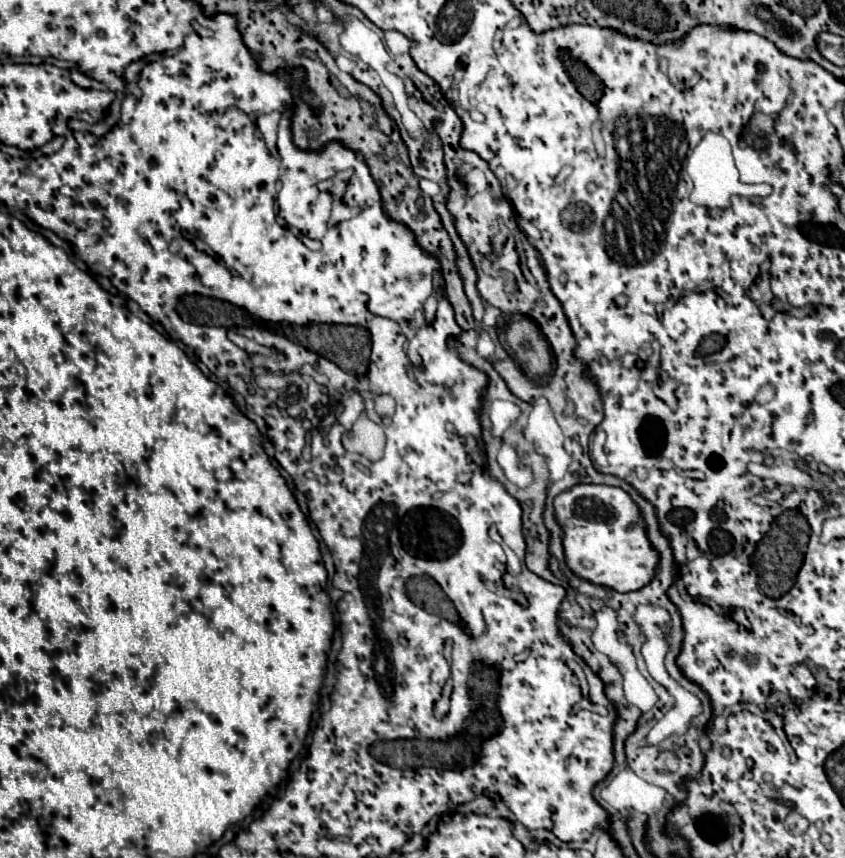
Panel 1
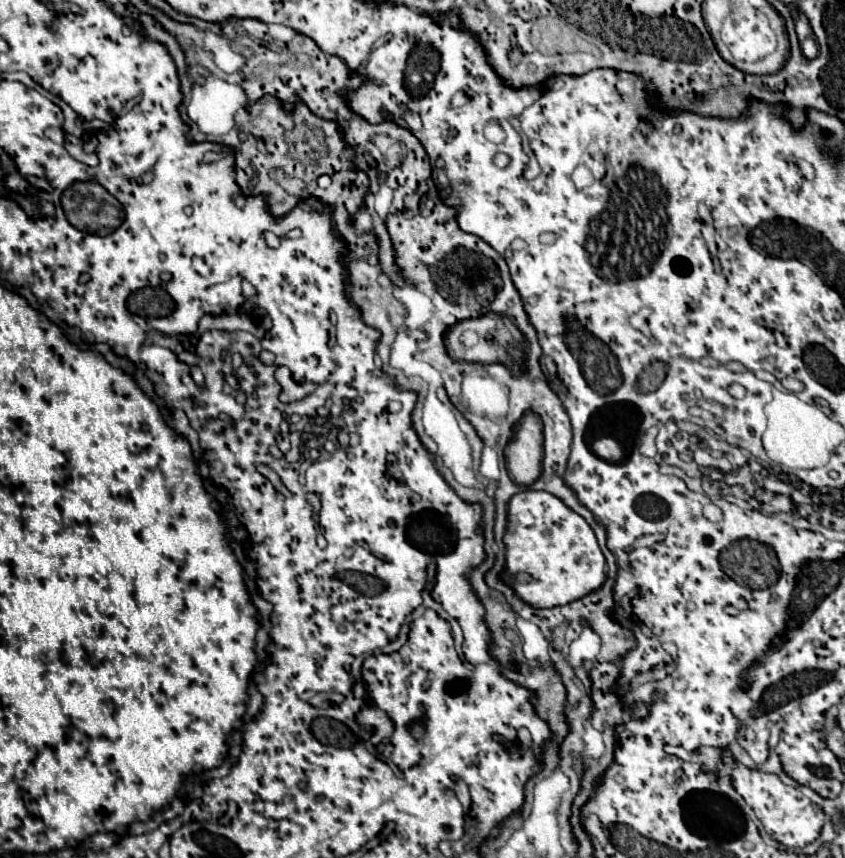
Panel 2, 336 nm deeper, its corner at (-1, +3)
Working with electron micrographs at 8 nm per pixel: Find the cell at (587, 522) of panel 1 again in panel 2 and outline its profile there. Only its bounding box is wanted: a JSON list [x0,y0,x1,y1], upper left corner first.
[505,491,607,607]

